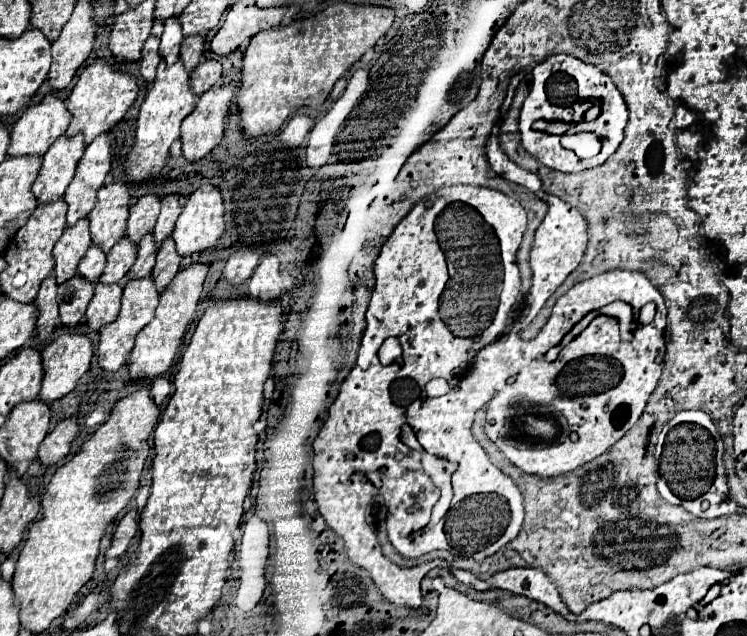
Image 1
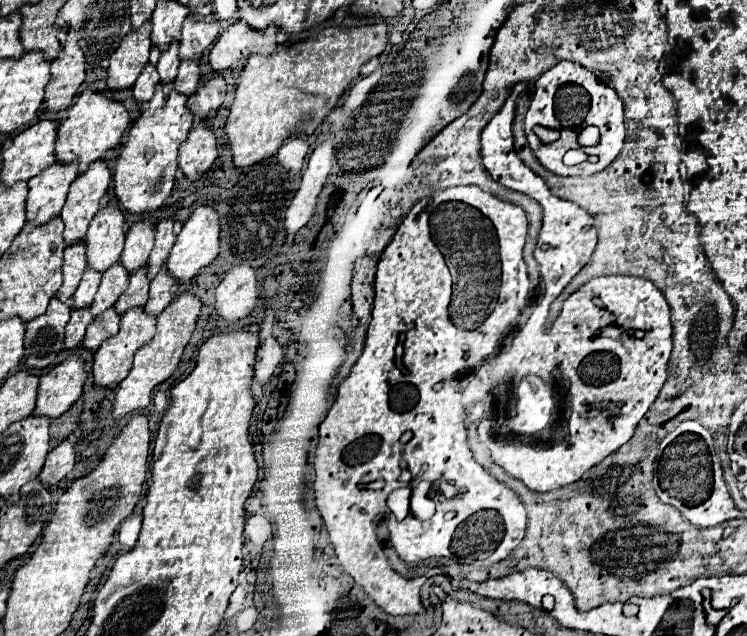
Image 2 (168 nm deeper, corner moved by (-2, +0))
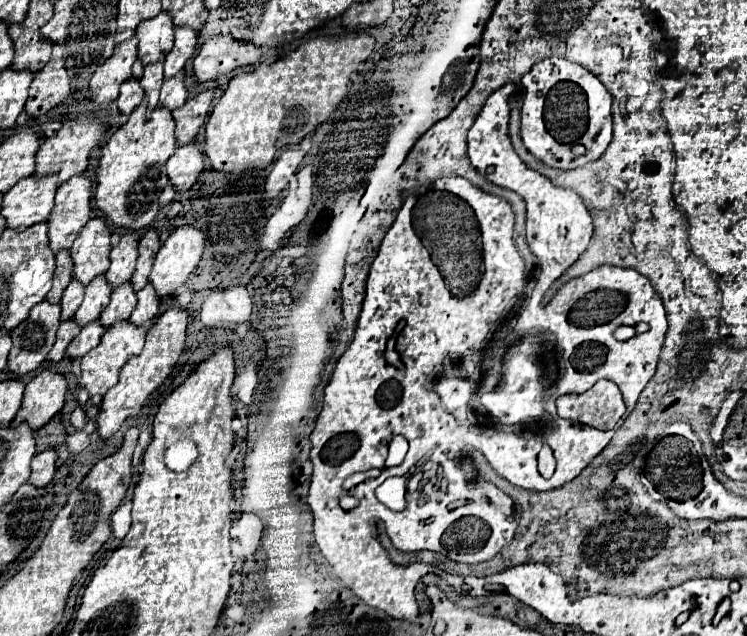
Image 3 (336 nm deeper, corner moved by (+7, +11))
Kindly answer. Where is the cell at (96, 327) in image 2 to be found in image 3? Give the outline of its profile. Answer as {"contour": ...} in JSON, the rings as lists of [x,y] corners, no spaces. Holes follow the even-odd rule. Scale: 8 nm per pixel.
{"contour":[[[100,319],[90,321],[90,323],[84,325],[84,327],[80,329],[80,333],[72,339],[72,343],[70,343],[68,349],[66,349],[66,355],[72,357],[72,359],[84,357],[90,349],[94,349],[94,347],[100,343],[102,333],[104,333],[104,325],[100,323]]]}

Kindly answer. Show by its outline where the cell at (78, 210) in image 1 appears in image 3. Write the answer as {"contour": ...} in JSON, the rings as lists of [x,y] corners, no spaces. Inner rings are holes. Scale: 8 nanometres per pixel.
{"contour":[[[86,173],[70,177],[70,181],[62,183],[56,191],[56,203],[50,213],[50,249],[56,253],[58,249],[70,249],[74,237],[90,219],[90,195],[92,181]]]}

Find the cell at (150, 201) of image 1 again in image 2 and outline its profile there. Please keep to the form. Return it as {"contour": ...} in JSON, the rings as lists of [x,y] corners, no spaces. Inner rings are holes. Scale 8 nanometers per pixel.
{"contour":[[[149,220],[139,222],[129,230],[125,240],[125,250],[121,256],[121,264],[129,274],[137,272],[147,264],[153,240],[155,240],[155,226]]]}

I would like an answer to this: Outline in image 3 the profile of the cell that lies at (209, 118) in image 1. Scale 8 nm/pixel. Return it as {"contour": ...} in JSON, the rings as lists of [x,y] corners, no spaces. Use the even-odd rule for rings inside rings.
{"contour":[[[196,141],[178,145],[174,155],[166,161],[168,179],[172,185],[178,187],[178,191],[188,191],[196,183],[202,169],[204,169],[204,155]]]}

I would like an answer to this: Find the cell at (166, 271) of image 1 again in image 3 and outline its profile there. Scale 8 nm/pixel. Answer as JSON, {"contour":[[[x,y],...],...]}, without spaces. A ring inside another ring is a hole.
{"contour":[[[148,283],[142,291],[138,291],[138,305],[130,317],[130,321],[134,325],[148,325],[156,315],[158,315],[158,307],[160,299],[154,291],[154,287]]]}

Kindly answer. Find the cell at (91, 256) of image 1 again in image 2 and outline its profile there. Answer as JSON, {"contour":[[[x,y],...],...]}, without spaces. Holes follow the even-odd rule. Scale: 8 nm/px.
{"contour":[[[87,268],[83,278],[81,278],[79,288],[73,294],[73,308],[85,308],[85,306],[89,306],[93,302],[93,296],[97,292],[99,282],[101,282],[101,274],[95,272],[93,268]]]}

